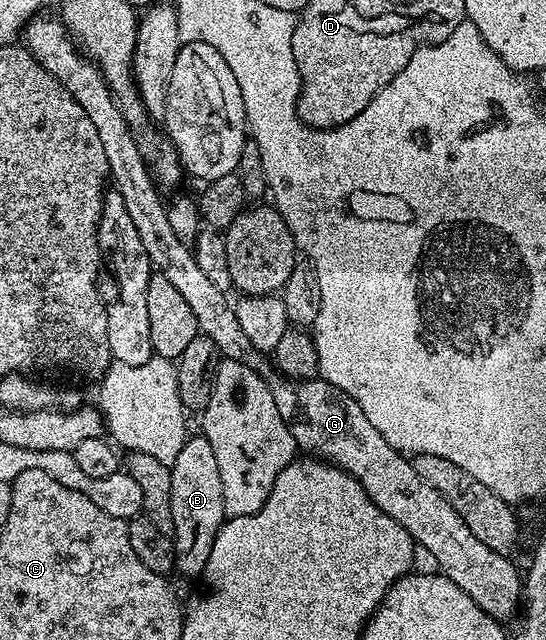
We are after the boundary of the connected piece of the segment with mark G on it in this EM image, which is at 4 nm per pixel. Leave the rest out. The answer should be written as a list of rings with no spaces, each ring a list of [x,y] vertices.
[[[46,16],[31,17],[30,21],[26,23],[24,27],[25,47],[37,58],[42,67],[64,84],[66,91],[84,108],[84,112],[88,112],[88,120],[92,120],[96,132],[100,132],[100,144],[104,144],[104,156],[108,156],[109,177],[112,179],[113,189],[118,190],[120,196],[124,196],[124,205],[128,207],[128,216],[132,216],[132,224],[136,224],[136,232],[140,235],[140,244],[144,244],[144,252],[148,252],[157,273],[163,274],[168,280],[168,284],[172,284],[172,288],[176,288],[176,292],[180,292],[180,296],[184,296],[188,308],[192,308],[192,316],[196,316],[199,331],[205,337],[211,338],[214,342],[215,351],[222,358],[231,358],[237,362],[244,360],[247,366],[253,368],[259,376],[266,380],[266,386],[272,392],[272,400],[276,400],[276,408],[282,419],[288,424],[288,428],[294,437],[295,447],[299,451],[309,452],[311,455],[330,462],[352,475],[364,488],[364,492],[368,492],[372,504],[376,504],[376,508],[380,508],[380,512],[388,512],[388,516],[392,516],[392,520],[396,520],[396,524],[400,524],[400,528],[404,528],[413,536],[417,545],[422,546],[428,552],[432,552],[432,556],[436,556],[438,570],[444,577],[452,580],[464,592],[468,592],[468,596],[472,596],[474,603],[488,617],[499,624],[506,624],[506,621],[514,613],[515,617],[520,610],[519,599],[524,594],[524,578],[520,570],[518,574],[517,568],[509,562],[511,559],[507,555],[488,548],[488,544],[484,544],[480,540],[476,540],[476,536],[472,536],[472,528],[468,528],[468,524],[464,524],[460,512],[456,512],[456,508],[452,508],[452,504],[448,504],[448,500],[444,500],[444,496],[440,496],[440,492],[436,492],[436,488],[432,488],[432,484],[428,484],[428,480],[424,480],[424,476],[420,476],[420,472],[416,472],[413,461],[407,455],[403,454],[401,450],[392,448],[392,444],[388,444],[388,440],[384,440],[384,436],[380,436],[380,432],[376,432],[376,427],[370,423],[368,416],[364,416],[364,408],[360,408],[360,404],[356,404],[356,400],[352,400],[343,390],[336,388],[321,376],[304,378],[301,381],[285,378],[283,374],[272,368],[267,359],[266,362],[262,359],[265,357],[259,351],[251,347],[248,336],[244,336],[244,332],[240,328],[240,320],[236,320],[236,312],[231,299],[226,299],[228,297],[227,291],[221,290],[212,284],[208,277],[204,276],[204,271],[197,263],[193,249],[187,243],[182,242],[180,236],[176,236],[176,232],[172,232],[172,223],[168,221],[168,212],[166,211],[167,203],[164,198],[162,202],[161,196],[158,195],[160,190],[152,177],[152,170],[147,159],[146,162],[142,159],[142,150],[138,147],[137,140],[134,139],[137,138],[135,131],[130,129],[128,120],[124,120],[124,112],[118,107],[118,101],[114,99],[114,94],[108,88],[104,76],[98,71],[98,66],[83,53],[77,41],[67,30],[61,17],[42,17]]]

